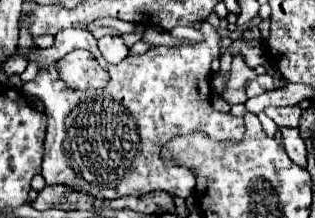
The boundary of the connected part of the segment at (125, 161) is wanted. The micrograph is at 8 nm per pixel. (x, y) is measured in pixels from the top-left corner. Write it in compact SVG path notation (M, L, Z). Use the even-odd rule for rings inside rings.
M202 24L202 42L190 42L182 46L154 46L142 56L126 56L120 64L106 64L96 48L96 40L88 30L66 28L56 34L54 46L38 52L24 54L28 60L38 62L40 74L36 80L22 86L26 96L36 96L44 102L44 114L48 118L46 140L44 140L44 160L42 160L42 176L46 184L66 184L74 190L92 194L96 198L120 198L120 196L142 196L152 190L164 190L172 196L178 194L188 198L194 192L194 174L182 166L162 162L160 146L178 134L188 132L204 132L214 140L240 140L244 134L242 118L232 114L222 114L212 108L212 86L210 86L210 64L220 56L220 34L212 24ZM84 48L94 54L94 58L110 72L110 82L102 90L72 90L58 78L54 62L68 52Z

